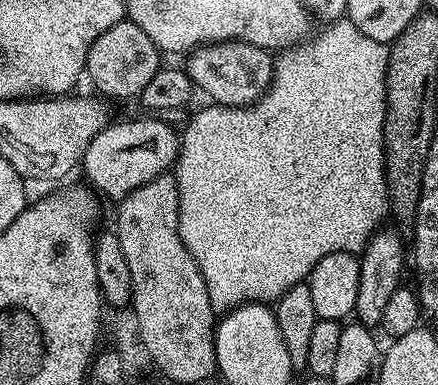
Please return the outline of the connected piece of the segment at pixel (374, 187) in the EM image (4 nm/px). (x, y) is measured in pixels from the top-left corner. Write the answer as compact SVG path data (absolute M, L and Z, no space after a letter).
M348 18L327 23L323 28L326 29L319 36L311 35L301 44L285 49L275 59L274 81L256 103L249 108L202 108L187 122L186 133L181 133L178 163L172 169L180 194L178 229L188 254L196 258L196 266L204 278L204 286L208 286L208 298L215 310L229 310L237 308L239 304L251 302L276 302L292 286L303 283L316 266L316 262L324 258L324 254L361 253L376 229L383 223L381 220L387 219L384 114L389 47L376 42L376 38L368 38L368 34L361 32Z

